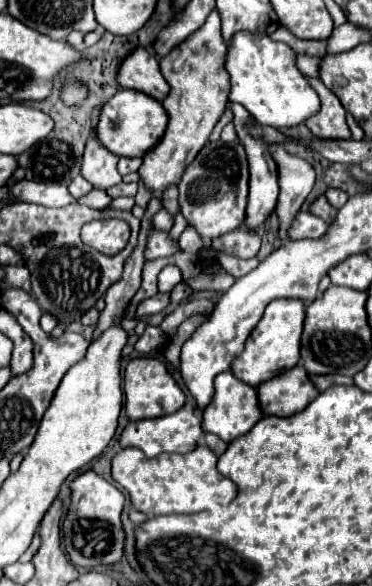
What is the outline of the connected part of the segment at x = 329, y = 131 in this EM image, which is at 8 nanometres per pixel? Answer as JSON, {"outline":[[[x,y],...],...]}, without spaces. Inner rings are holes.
{"outline":[[[309,78],[313,90],[319,94],[321,98],[321,112],[319,116],[313,116],[311,120],[307,120],[307,128],[311,130],[311,134],[317,140],[351,140],[351,130],[345,122],[345,108],[341,106],[341,102],[337,100],[337,96],[325,88],[325,84],[317,78]]]}

